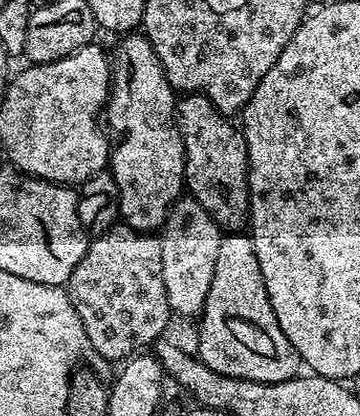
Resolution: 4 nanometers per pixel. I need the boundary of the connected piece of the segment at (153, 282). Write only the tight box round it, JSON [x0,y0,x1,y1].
[66,225,174,361]

